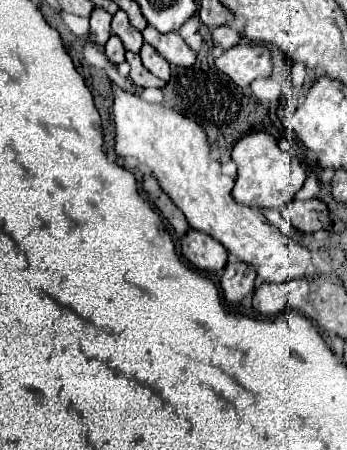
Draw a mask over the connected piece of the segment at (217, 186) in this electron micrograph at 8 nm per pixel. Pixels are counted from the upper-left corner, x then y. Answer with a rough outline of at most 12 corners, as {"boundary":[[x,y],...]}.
{"boundary":[[113,87],[115,153],[147,165],[191,229],[265,283],[313,279],[311,253],[259,209],[205,131]]}

